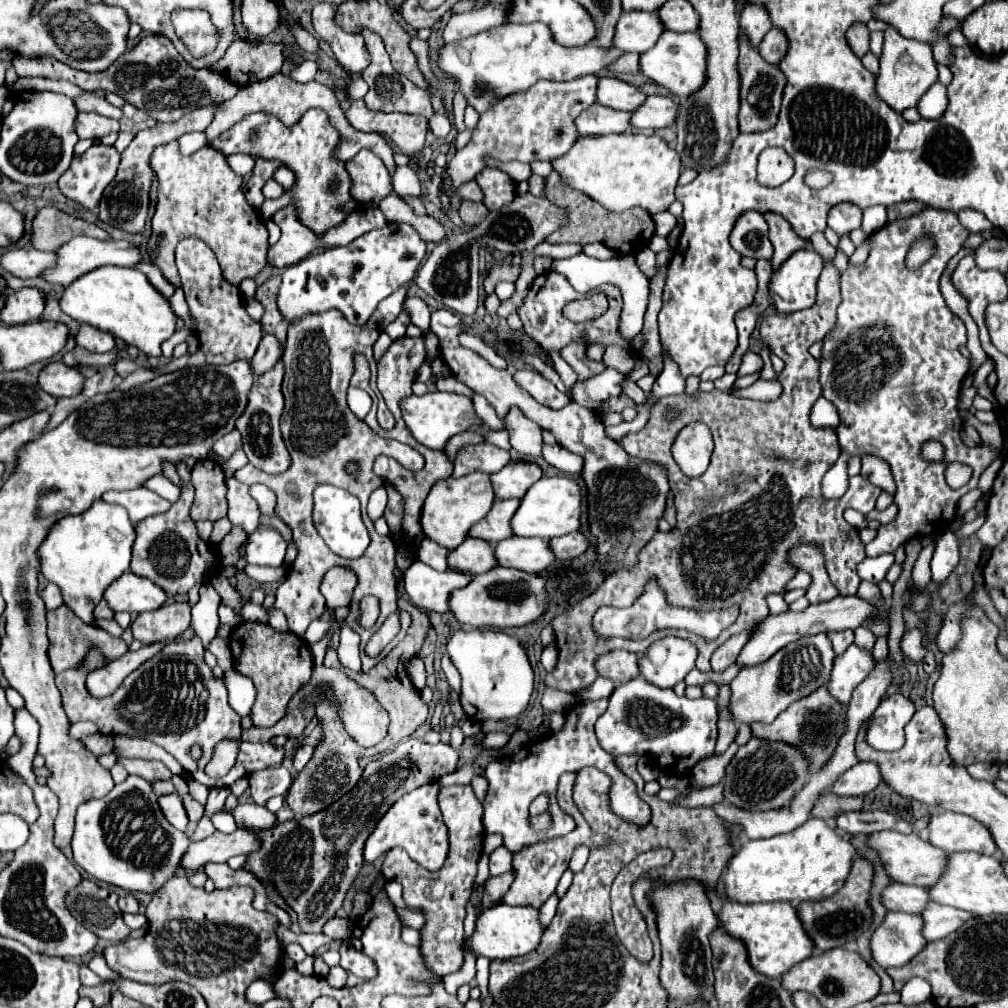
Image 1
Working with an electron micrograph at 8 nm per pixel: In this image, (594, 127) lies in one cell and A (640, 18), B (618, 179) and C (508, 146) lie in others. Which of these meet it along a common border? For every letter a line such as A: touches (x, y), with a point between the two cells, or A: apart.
A: apart
B: touches (605, 134)
C: touches (577, 117)

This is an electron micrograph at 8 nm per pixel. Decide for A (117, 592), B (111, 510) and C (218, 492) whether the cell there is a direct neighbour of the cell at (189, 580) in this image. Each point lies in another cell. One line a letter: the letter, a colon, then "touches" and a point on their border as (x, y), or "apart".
A: touches (151, 581)
B: touches (132, 547)
C: touches (192, 497)

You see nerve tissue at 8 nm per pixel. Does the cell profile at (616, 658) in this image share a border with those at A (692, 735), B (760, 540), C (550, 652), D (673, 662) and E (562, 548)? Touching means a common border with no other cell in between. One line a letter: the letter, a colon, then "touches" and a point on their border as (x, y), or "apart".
A: touches (627, 681)
B: touches (612, 651)
C: apart
D: touches (639, 665)
E: apart

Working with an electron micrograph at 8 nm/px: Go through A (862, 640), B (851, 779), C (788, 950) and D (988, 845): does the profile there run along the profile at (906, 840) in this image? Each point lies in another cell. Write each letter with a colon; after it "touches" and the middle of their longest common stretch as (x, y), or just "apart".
A: apart
B: apart
C: apart
D: touches (937, 847)

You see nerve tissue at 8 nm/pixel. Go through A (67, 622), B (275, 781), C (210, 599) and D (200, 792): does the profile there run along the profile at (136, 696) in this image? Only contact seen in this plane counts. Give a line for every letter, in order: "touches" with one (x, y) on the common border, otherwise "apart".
A: touches (83, 656)
B: touches (263, 769)
C: touches (201, 641)
D: touches (198, 781)

